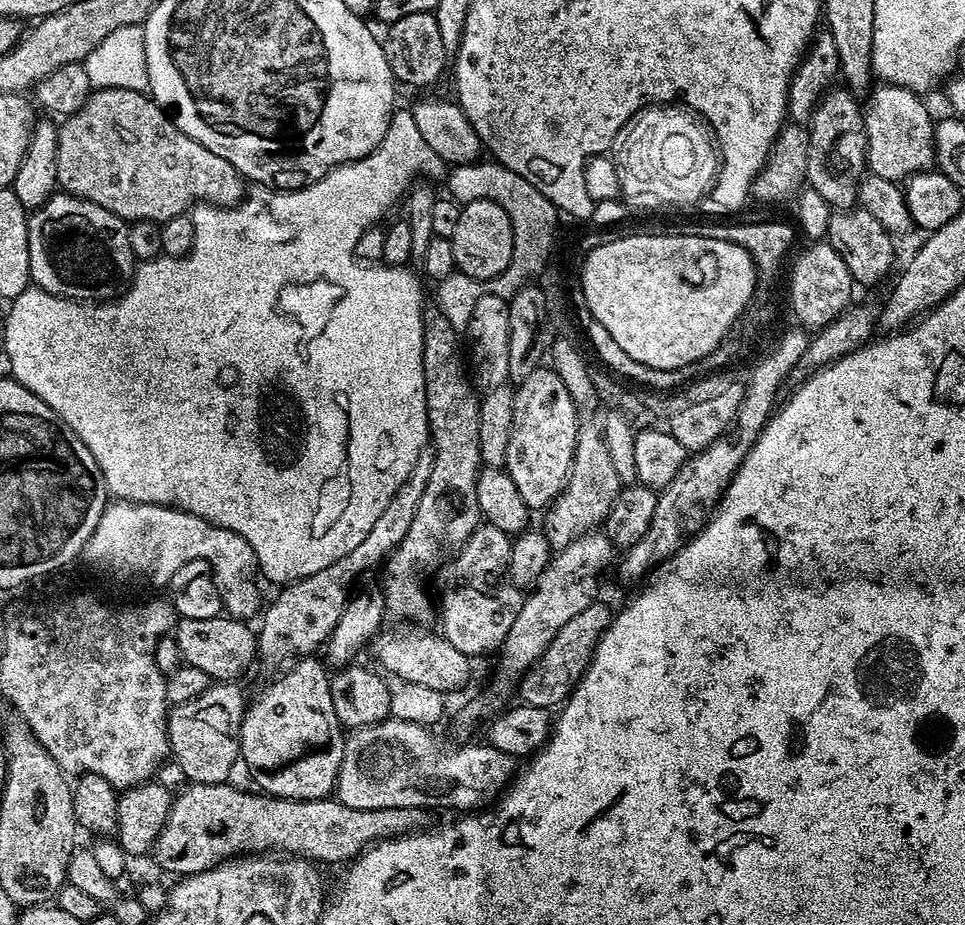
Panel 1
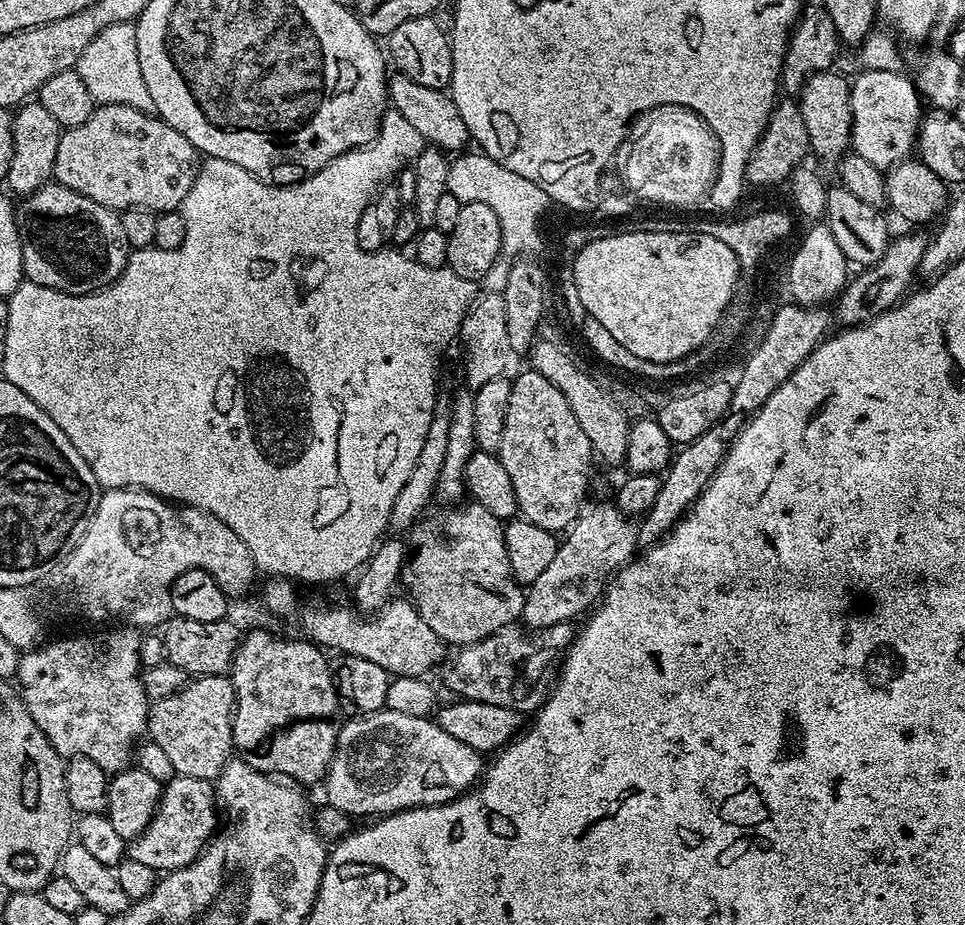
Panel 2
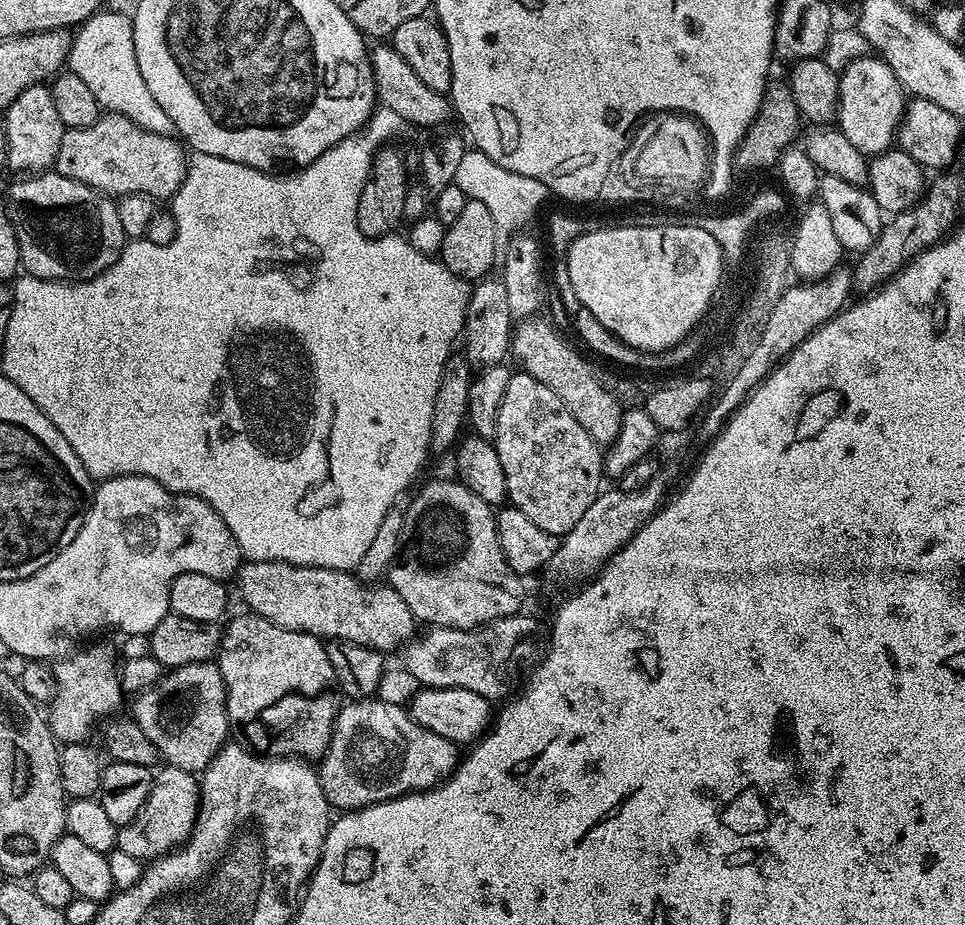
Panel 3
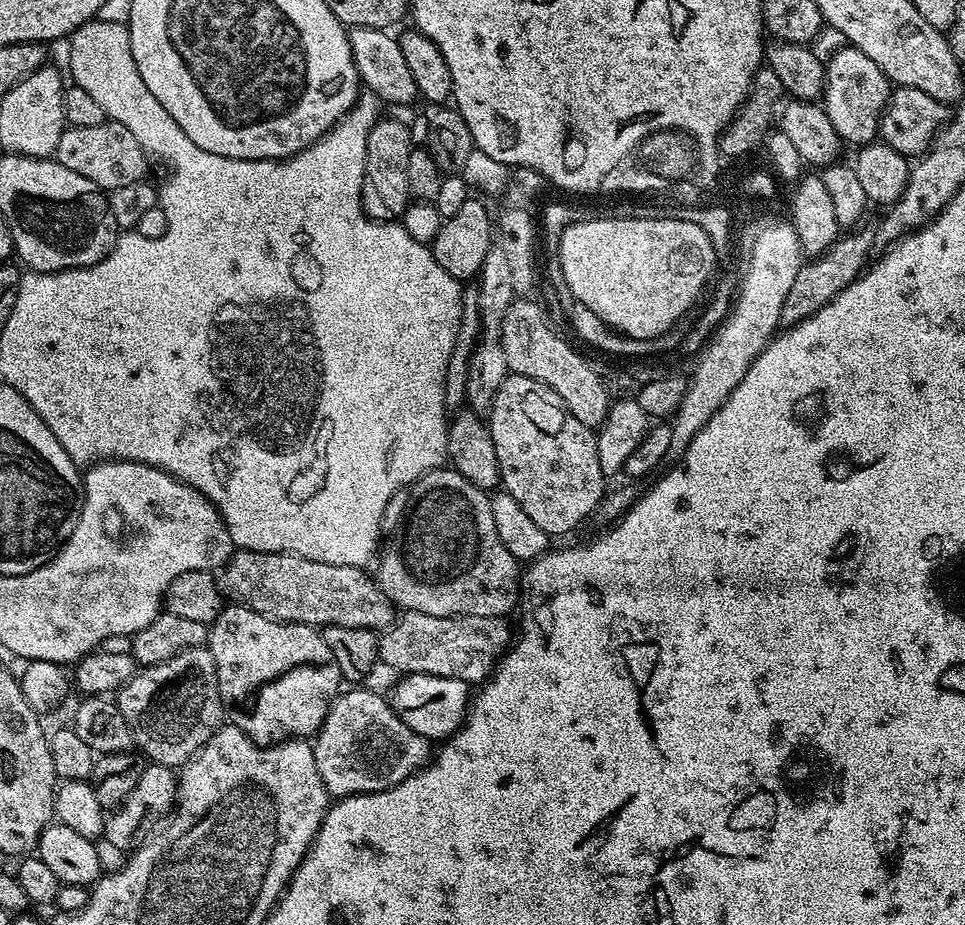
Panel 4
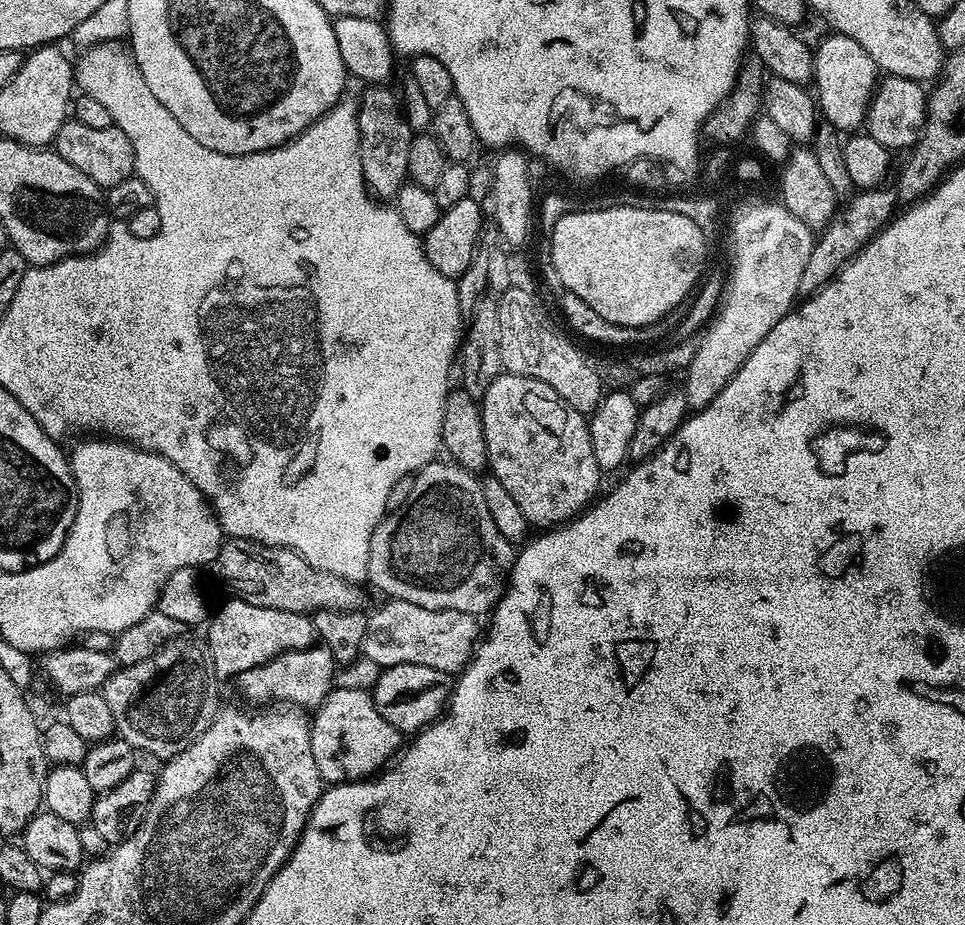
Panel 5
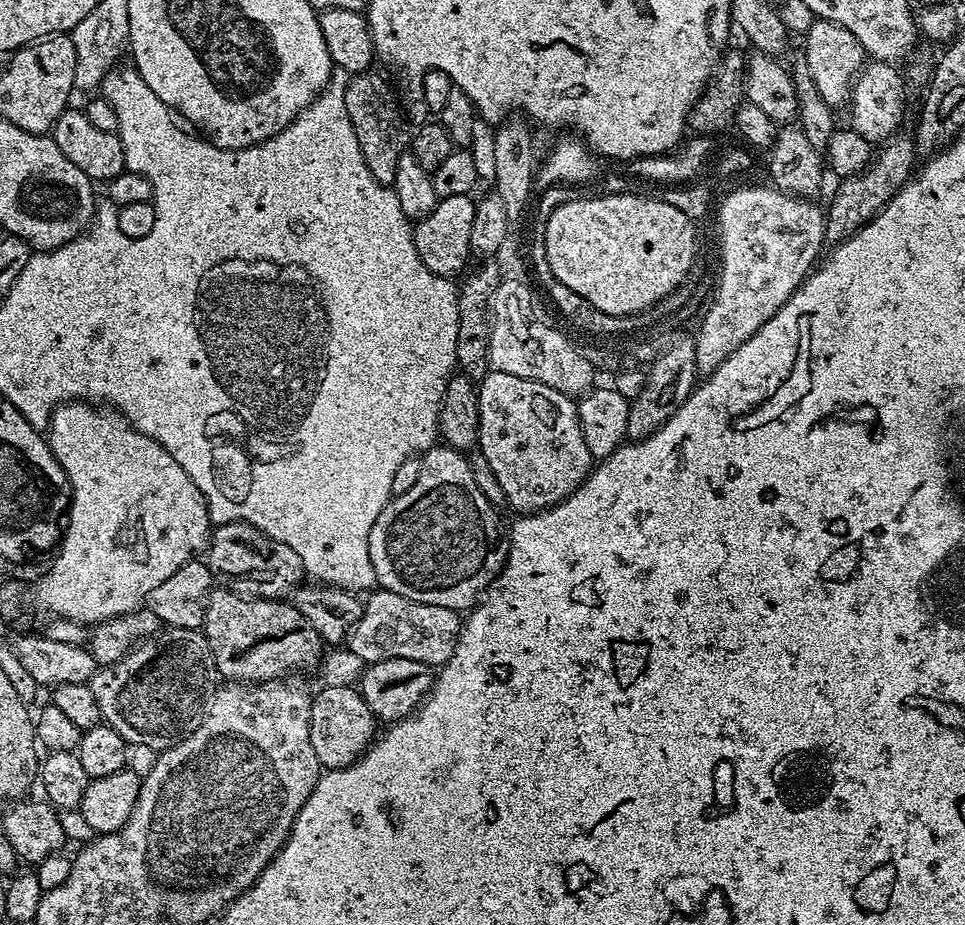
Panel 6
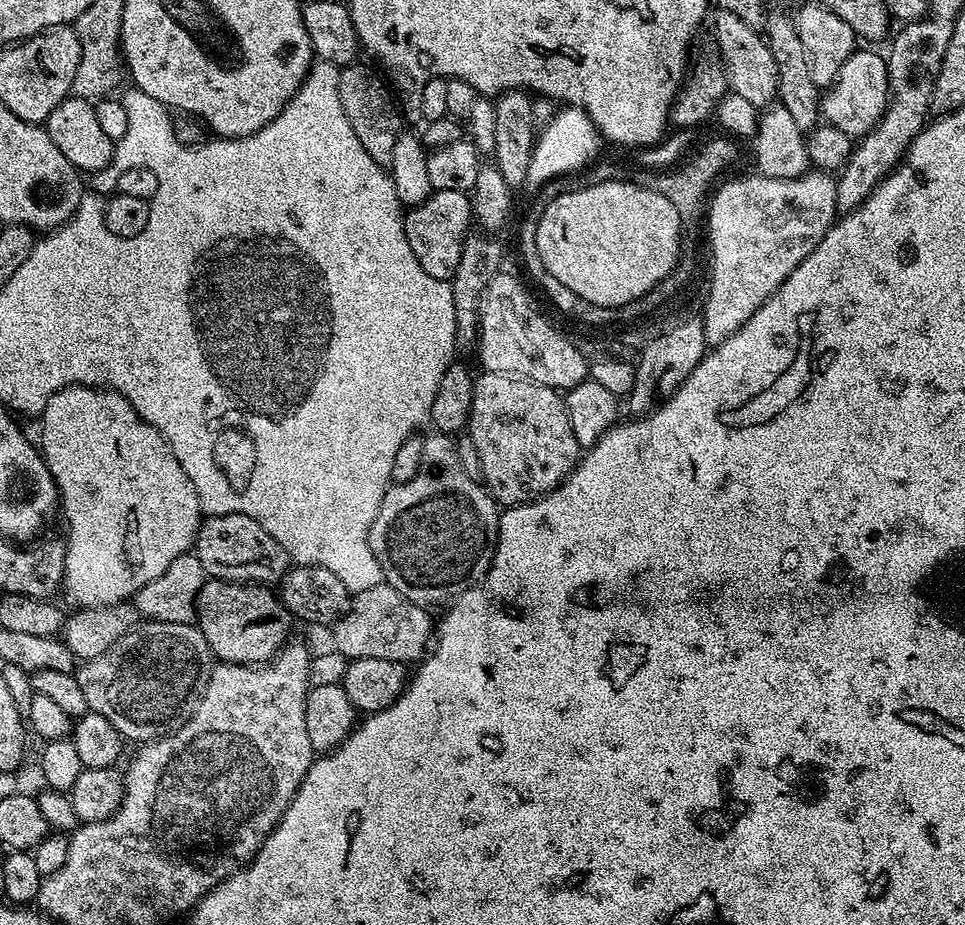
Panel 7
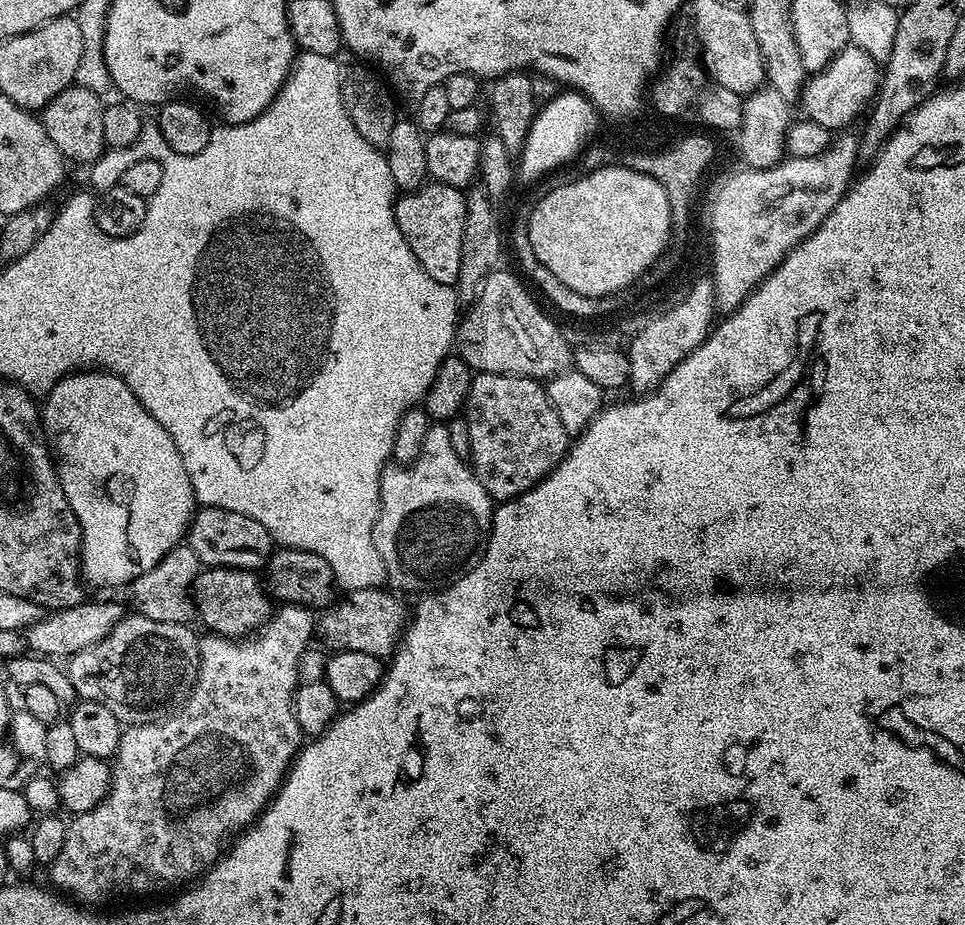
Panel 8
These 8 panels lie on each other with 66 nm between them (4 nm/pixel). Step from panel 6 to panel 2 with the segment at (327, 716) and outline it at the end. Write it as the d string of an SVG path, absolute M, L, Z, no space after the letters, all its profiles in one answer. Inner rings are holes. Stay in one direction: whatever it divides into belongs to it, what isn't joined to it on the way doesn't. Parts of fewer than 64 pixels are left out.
M385 707L379 712L353 715L345 720L340 724L336 752L322 788L328 791L327 807L342 810L350 818L391 816L404 808L425 808L456 800L481 779L486 767L485 757L481 753L466 746L466 742L458 742L458 738L446 734L446 730L442 730L442 726L428 716L396 713Z

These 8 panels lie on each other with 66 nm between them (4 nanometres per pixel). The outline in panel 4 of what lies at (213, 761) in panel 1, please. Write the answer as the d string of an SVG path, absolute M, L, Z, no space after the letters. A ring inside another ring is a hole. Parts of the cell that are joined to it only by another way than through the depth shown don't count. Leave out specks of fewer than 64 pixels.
M206 646L187 648L174 654L174 658L166 662L141 667L136 675L115 693L114 701L132 732L135 747L145 757L148 755L147 759L151 763L164 764L173 770L187 764L200 751L201 746L221 728L226 716L224 703L220 701L214 658Z

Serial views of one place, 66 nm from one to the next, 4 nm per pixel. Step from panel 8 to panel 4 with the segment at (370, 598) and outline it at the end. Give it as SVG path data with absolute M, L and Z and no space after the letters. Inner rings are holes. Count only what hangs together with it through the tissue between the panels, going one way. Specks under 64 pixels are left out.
M404 610L379 633L378 660L385 669L393 668L397 674L432 674L438 678L458 678L476 686L493 675L500 657L509 647L508 622L503 616L435 616Z

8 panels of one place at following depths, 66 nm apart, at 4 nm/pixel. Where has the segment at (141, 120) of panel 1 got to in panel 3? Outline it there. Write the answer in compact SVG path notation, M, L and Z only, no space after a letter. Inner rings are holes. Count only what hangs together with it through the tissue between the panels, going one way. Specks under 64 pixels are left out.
M116 112L102 114L94 126L70 128L62 134L55 171L95 188L109 198L146 194L157 202L176 195L188 173L189 157L179 139L151 132Z

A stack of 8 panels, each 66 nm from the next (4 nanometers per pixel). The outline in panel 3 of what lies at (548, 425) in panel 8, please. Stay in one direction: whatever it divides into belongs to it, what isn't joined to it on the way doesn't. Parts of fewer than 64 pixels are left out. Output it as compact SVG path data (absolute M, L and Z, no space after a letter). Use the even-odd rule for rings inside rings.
M519 370L512 372L510 386L506 386L506 394L502 394L498 408L494 443L498 462L502 462L502 474L506 474L510 504L548 534L563 538L602 491L600 479L605 479L606 473L601 445L596 444L578 422L574 422L570 410L562 406L562 398L558 398L550 386L542 386L538 378L530 378L530 374Z

